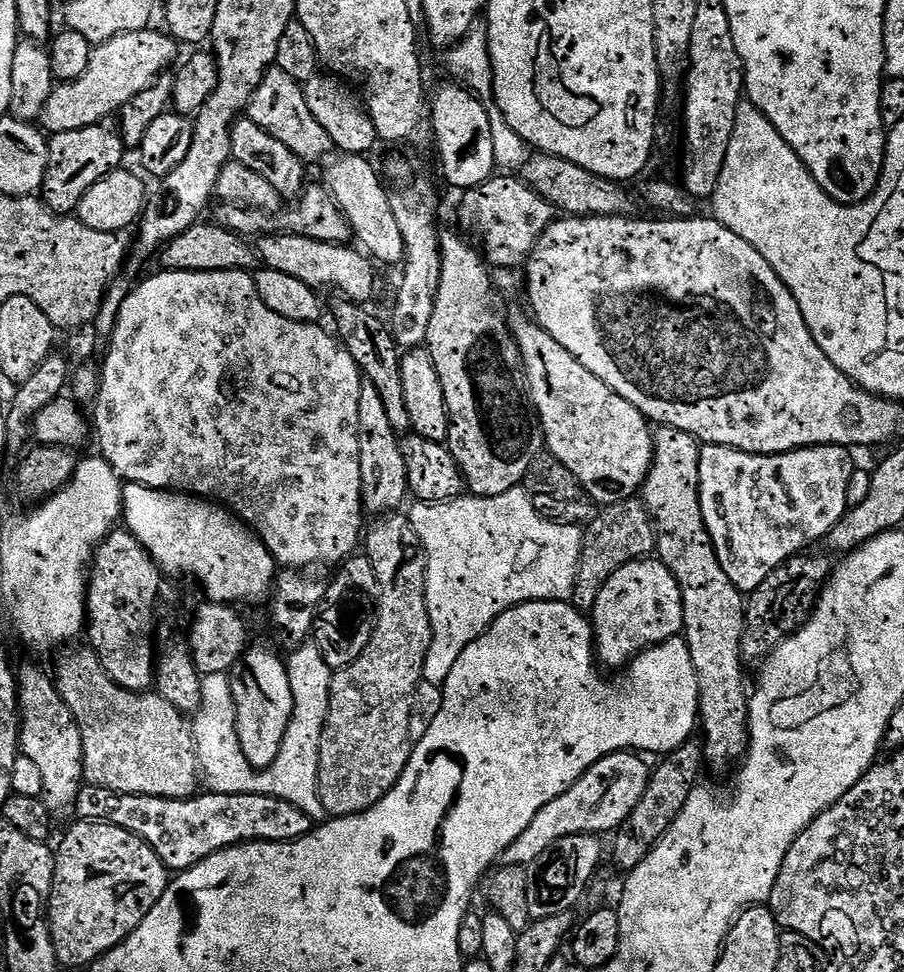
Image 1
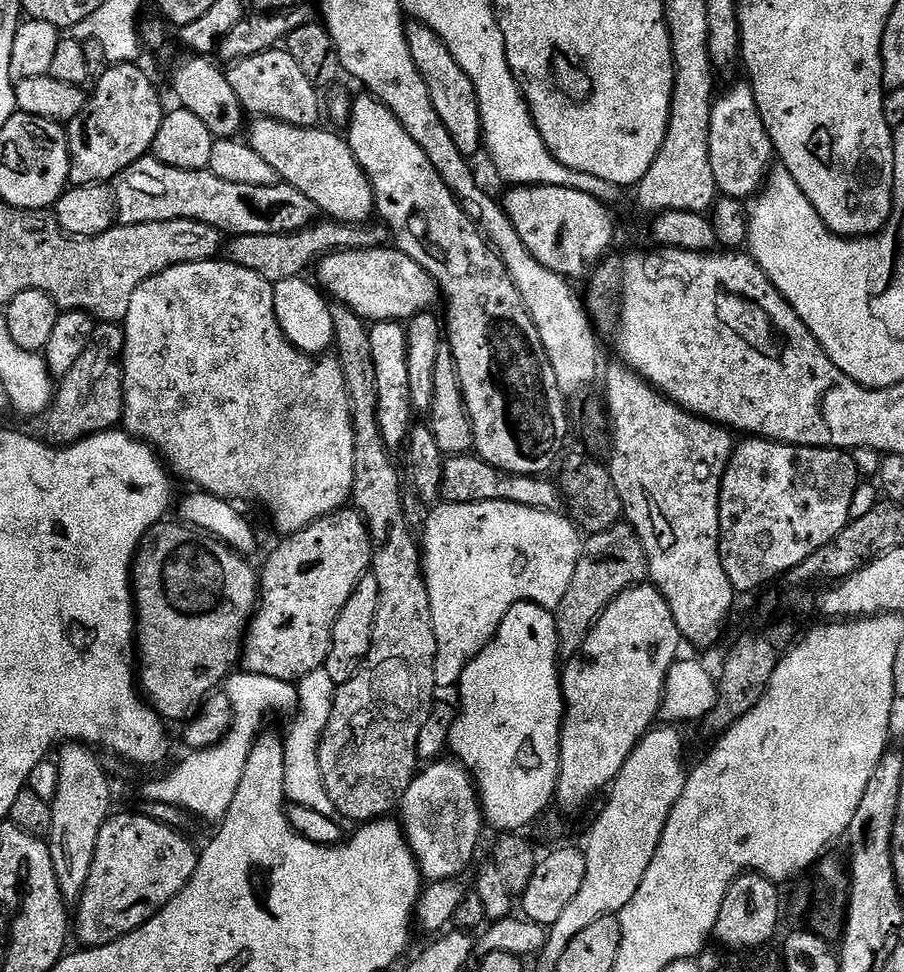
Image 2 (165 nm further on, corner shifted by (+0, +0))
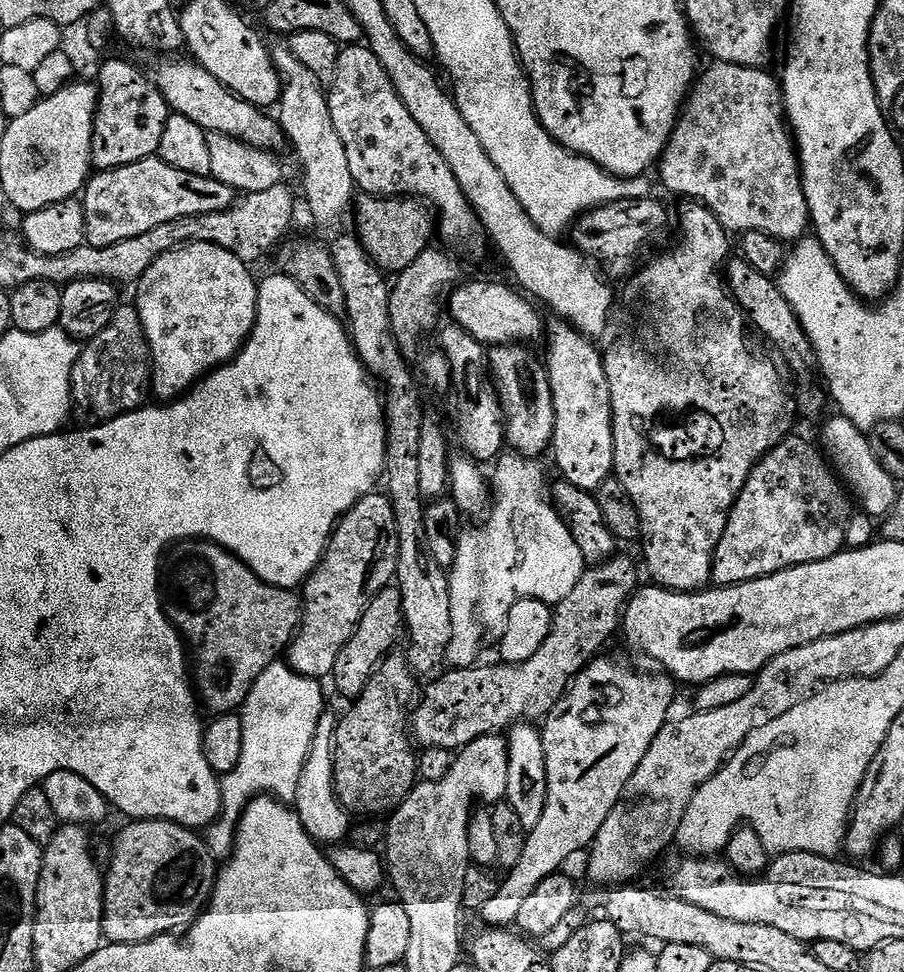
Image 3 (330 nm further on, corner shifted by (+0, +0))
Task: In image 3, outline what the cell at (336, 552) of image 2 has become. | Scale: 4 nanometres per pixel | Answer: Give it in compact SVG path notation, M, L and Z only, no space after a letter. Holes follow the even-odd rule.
M377 490L361 498L357 504L347 512L345 516L341 516L336 523L336 530L332 534L332 541L329 542L324 557L320 560L320 565L312 571L312 575L304 581L302 585L302 599L304 601L304 617L300 620L300 628L296 632L296 636L292 639L292 643L286 649L286 663L288 667L294 669L298 674L302 674L311 680L323 681L325 678L331 677L334 670L334 662L338 662L338 654L342 654L342 646L346 646L346 642L350 642L350 638L354 634L354 630L358 626L358 622L362 618L362 614L366 610L366 606L370 606L372 601L383 588L389 587L396 579L396 567L398 566L398 526L394 522L394 510L392 503L388 501L387 495L383 491Z

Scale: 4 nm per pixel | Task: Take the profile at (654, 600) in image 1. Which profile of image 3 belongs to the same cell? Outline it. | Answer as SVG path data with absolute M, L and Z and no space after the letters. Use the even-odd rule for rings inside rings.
M597 658L588 667L576 675L564 696L554 706L554 710L543 721L544 761L546 762L546 792L544 793L544 809L542 818L538 818L538 826L528 832L528 841L522 850L522 858L518 858L518 866L507 869L505 880L496 885L494 898L486 902L486 906L478 909L478 916L490 928L508 928L515 925L518 909L526 903L528 897L542 878L550 878L561 871L560 868L571 856L583 853L592 847L598 830L602 830L602 822L614 810L614 806L622 798L624 787L634 778L634 770L638 770L638 762L646 758L646 750L650 750L650 742L658 738L670 719L668 711L672 708L672 699L676 696L677 685L667 675L651 676L648 672L635 672L616 660Z

